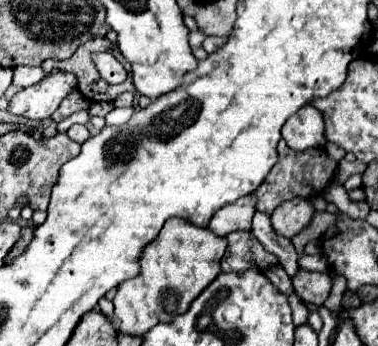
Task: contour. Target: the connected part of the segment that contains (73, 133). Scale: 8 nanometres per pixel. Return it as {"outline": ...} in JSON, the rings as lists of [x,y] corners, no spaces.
{"outline":[[[73,124],[73,126],[67,130],[67,134],[69,134],[75,142],[79,142],[79,144],[83,144],[83,142],[91,136],[89,128],[85,128],[83,124]]]}

